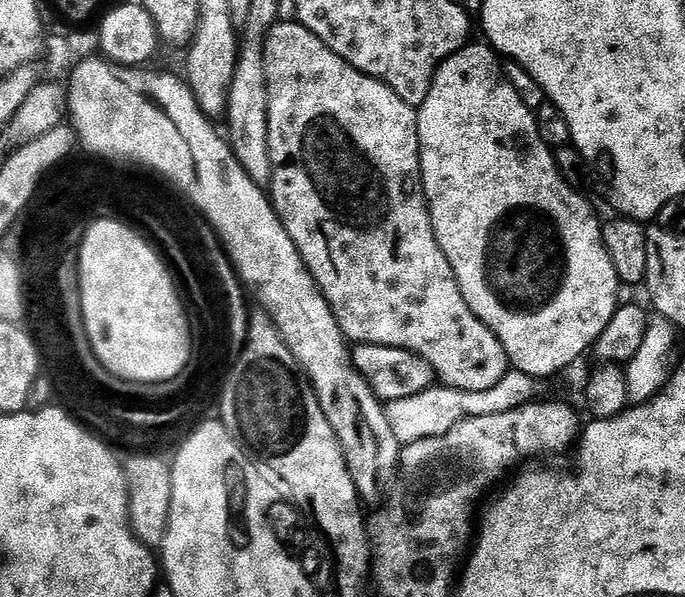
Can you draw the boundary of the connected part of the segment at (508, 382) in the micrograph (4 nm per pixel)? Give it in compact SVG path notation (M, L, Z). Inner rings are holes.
M510 370L502 382L490 386L490 390L458 390L433 386L414 398L398 398L387 401L390 428L398 438L400 445L422 442L428 438L445 436L458 422L466 418L486 418L490 414L506 414L510 410L531 403L535 396L537 377L527 376L524 372Z

